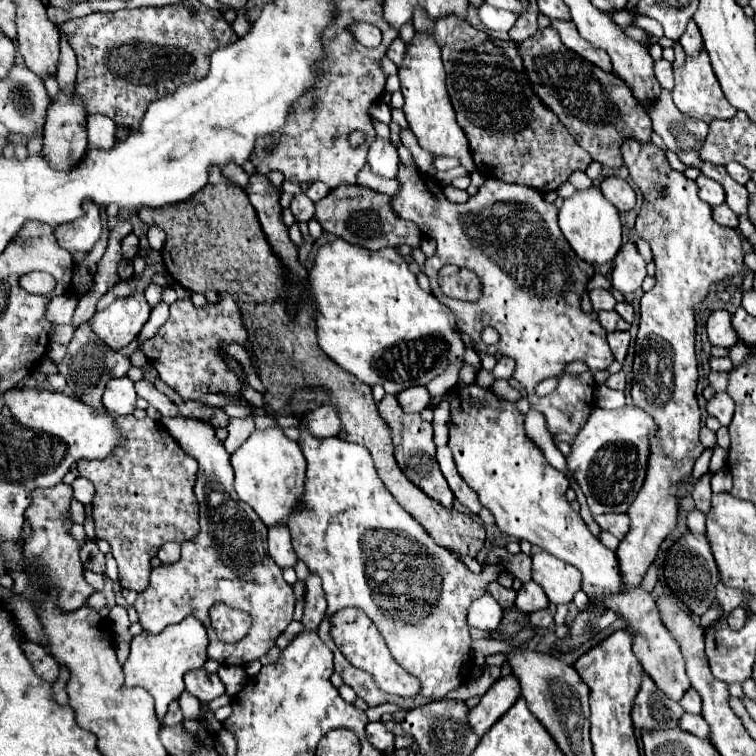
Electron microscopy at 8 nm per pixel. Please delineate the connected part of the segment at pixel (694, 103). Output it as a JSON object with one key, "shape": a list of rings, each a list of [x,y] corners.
{"shape":[[[705,49],[701,51],[699,57],[687,57],[685,67],[675,69],[675,87],[673,87],[673,101],[679,107],[681,113],[689,115],[689,117],[697,117],[705,123],[711,123],[713,119],[733,119],[733,115],[737,113],[735,107],[729,105],[729,101],[725,99],[719,81],[711,69],[709,57],[705,53]]]}

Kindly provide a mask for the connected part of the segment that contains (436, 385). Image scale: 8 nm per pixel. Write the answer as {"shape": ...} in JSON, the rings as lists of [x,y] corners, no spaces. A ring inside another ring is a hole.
{"shape":[[[465,362],[449,365],[445,373],[437,376],[426,386],[433,399],[441,398],[456,385],[459,371],[463,365],[465,365]]]}

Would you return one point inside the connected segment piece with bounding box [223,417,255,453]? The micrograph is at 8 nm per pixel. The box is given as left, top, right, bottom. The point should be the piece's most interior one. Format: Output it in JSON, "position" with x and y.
{"position":[239,429]}

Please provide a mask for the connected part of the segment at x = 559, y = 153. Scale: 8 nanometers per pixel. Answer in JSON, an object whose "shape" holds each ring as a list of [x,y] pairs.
{"shape":[[[415,11],[413,27],[417,33],[425,33],[433,37],[435,43],[441,47],[451,105],[457,113],[459,127],[465,131],[469,139],[471,155],[481,175],[497,177],[503,179],[505,183],[527,185],[541,193],[549,193],[555,191],[561,183],[565,183],[573,171],[585,171],[589,167],[589,163],[593,161],[591,155],[577,145],[577,141],[569,135],[567,127],[557,119],[557,115],[553,115],[553,111],[549,111],[549,107],[545,107],[545,103],[537,99],[529,83],[529,77],[525,75],[525,67],[517,51],[517,43],[477,31],[455,15],[431,21],[421,11]]]}

